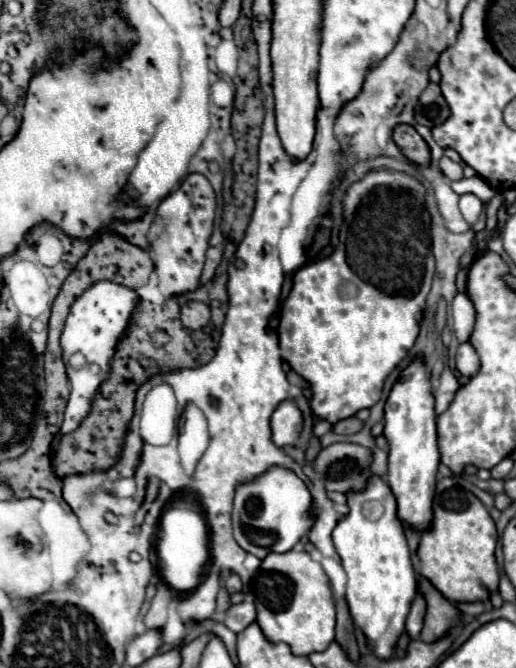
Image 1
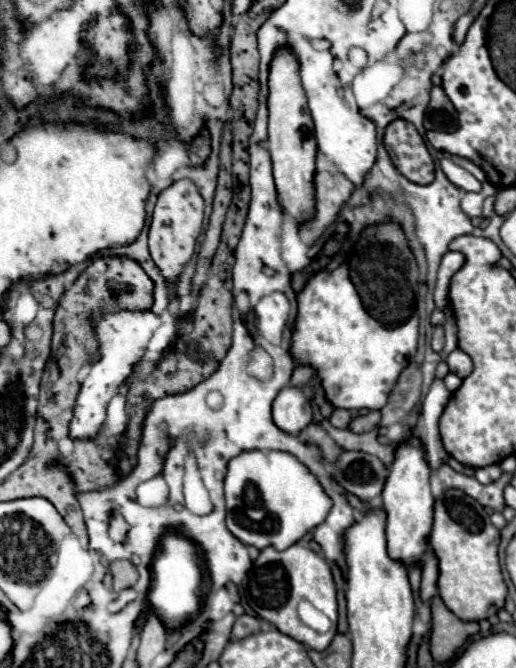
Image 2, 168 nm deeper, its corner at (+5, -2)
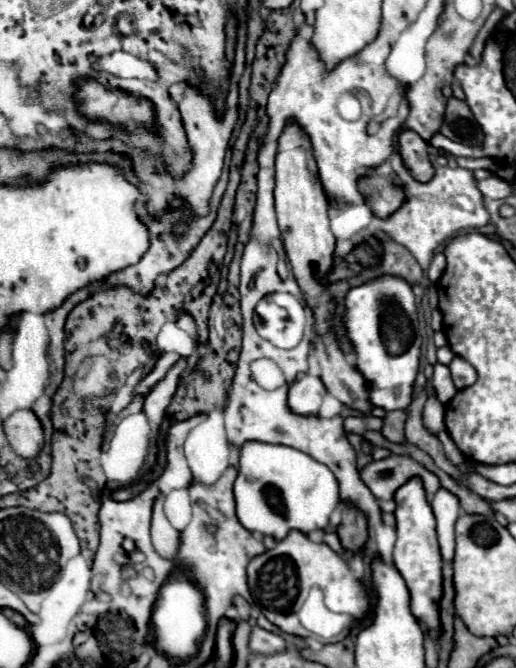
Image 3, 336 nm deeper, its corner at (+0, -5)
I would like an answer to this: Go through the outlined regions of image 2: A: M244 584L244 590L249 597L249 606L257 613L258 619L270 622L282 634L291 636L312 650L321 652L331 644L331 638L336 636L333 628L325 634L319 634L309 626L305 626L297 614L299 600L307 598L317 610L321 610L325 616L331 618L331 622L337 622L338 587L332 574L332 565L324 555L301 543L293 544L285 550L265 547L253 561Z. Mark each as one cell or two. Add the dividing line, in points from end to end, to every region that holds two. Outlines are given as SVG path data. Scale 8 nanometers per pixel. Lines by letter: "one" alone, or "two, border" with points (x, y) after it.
A: one

